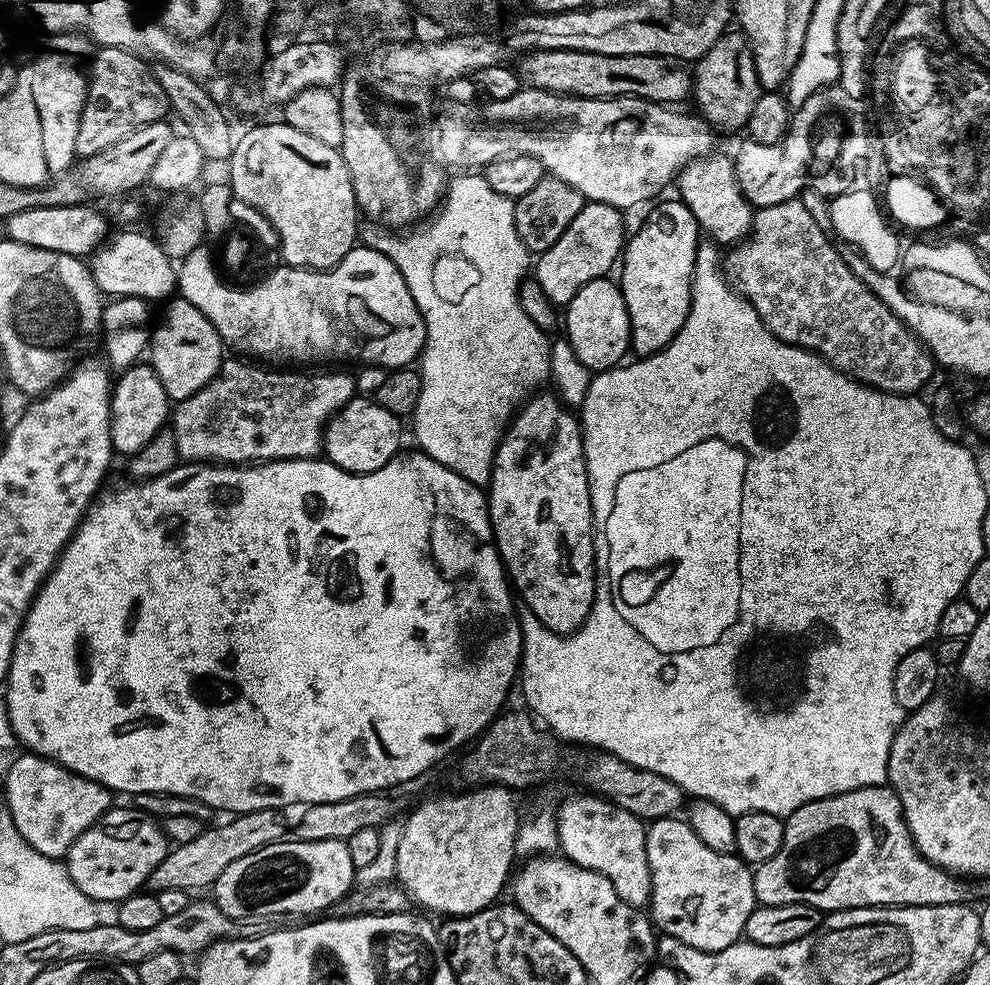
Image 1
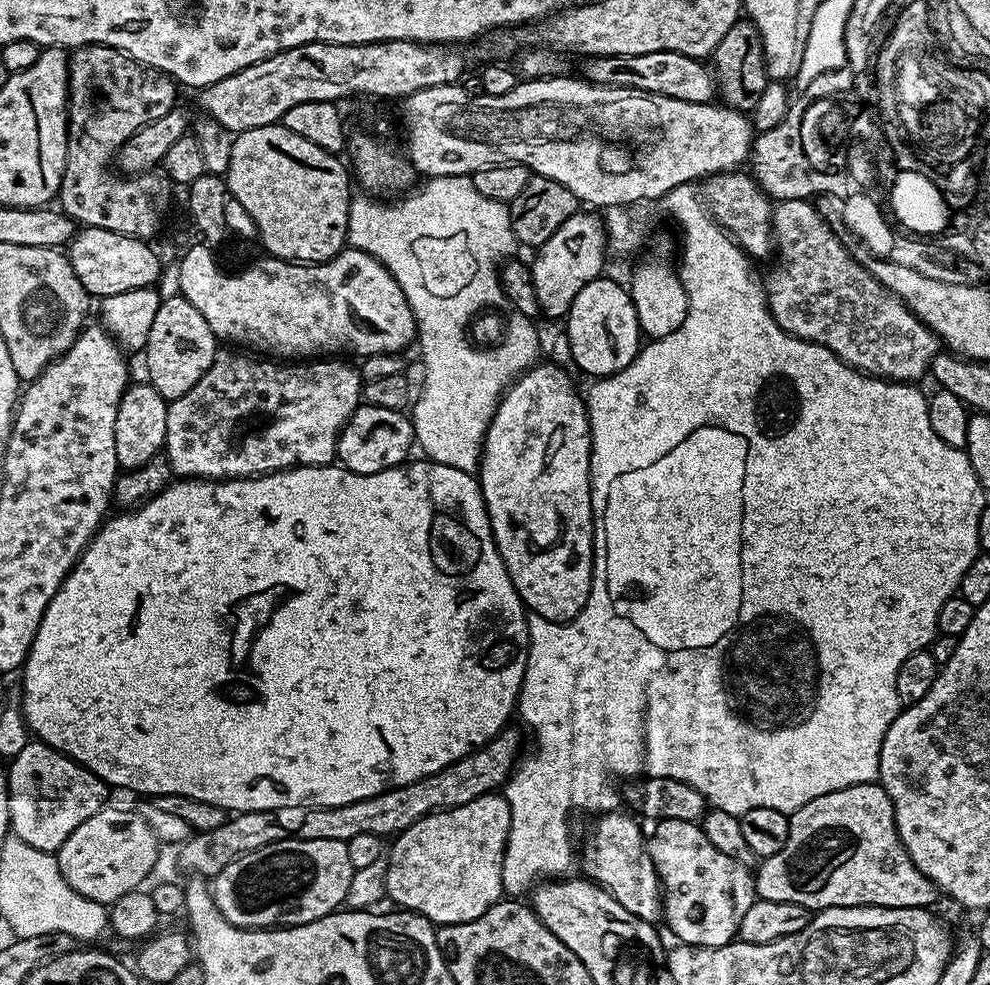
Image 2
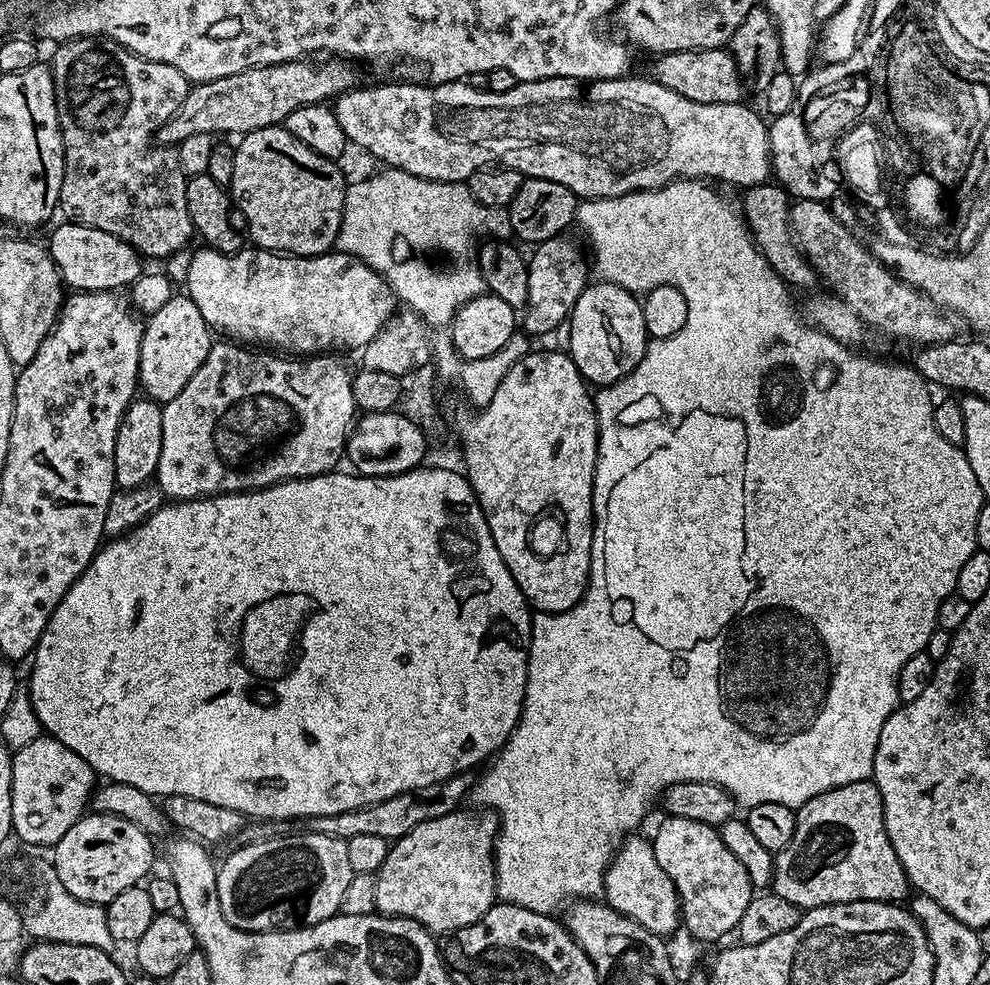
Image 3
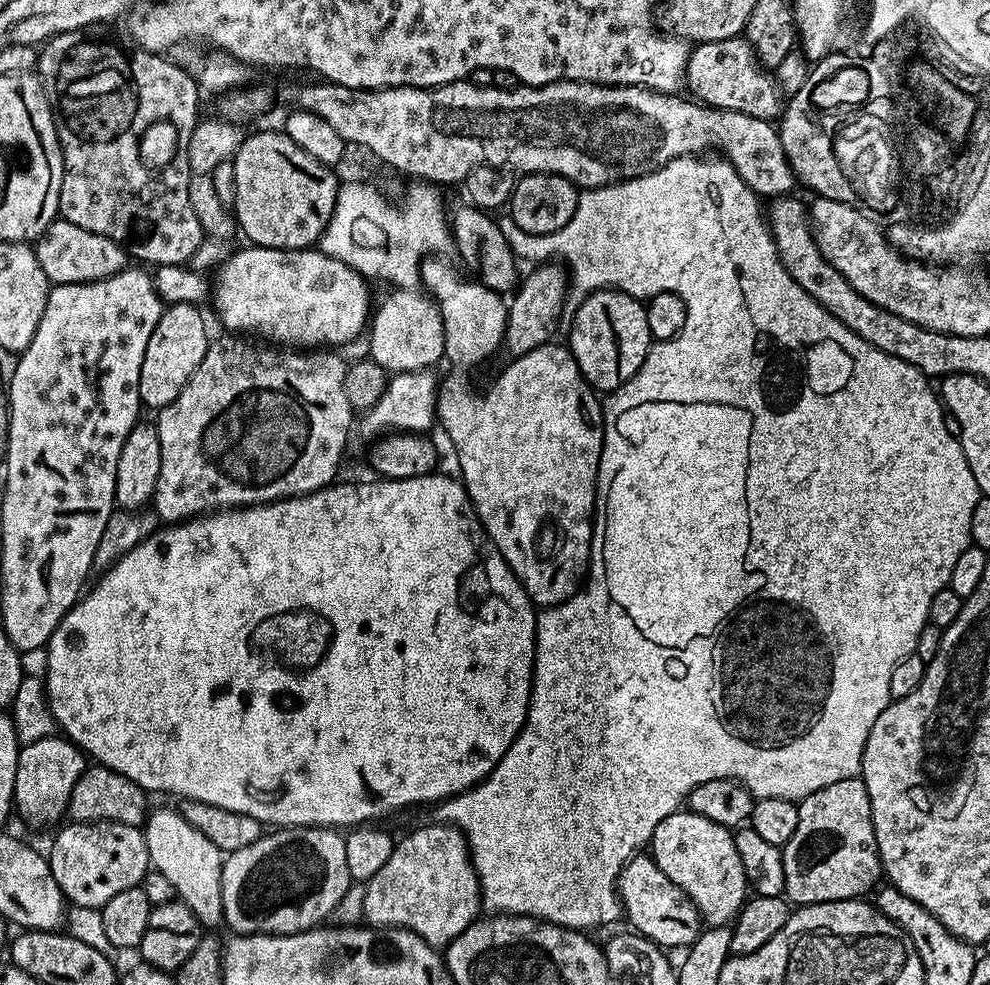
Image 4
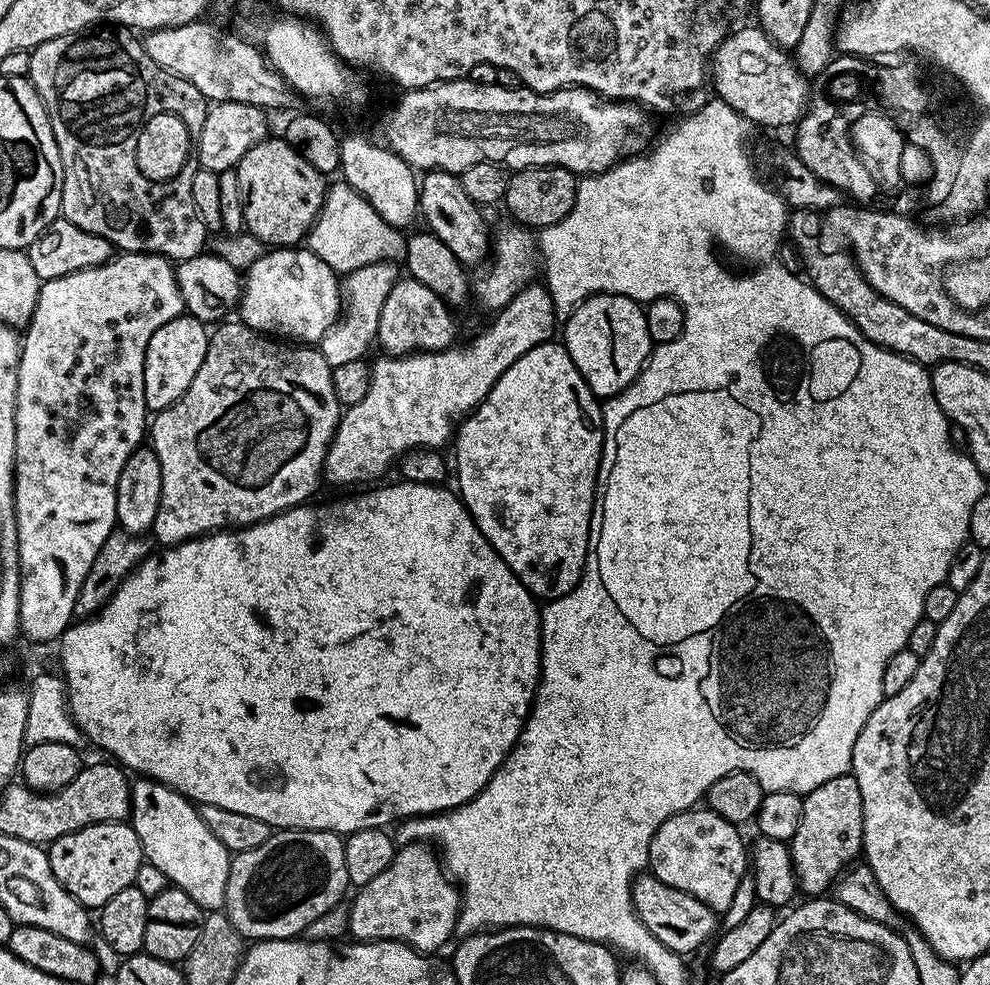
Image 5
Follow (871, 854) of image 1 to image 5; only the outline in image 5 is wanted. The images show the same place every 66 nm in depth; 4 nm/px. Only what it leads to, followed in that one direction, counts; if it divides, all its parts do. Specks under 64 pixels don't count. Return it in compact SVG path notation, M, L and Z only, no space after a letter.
M852 775L830 778L830 782L822 782L818 790L804 796L802 806L802 822L798 822L798 830L790 842L792 861L796 871L796 882L801 893L812 898L820 898L824 892L833 887L839 880L841 872L849 867L861 855L864 846L862 838L862 790L858 790L858 782Z

